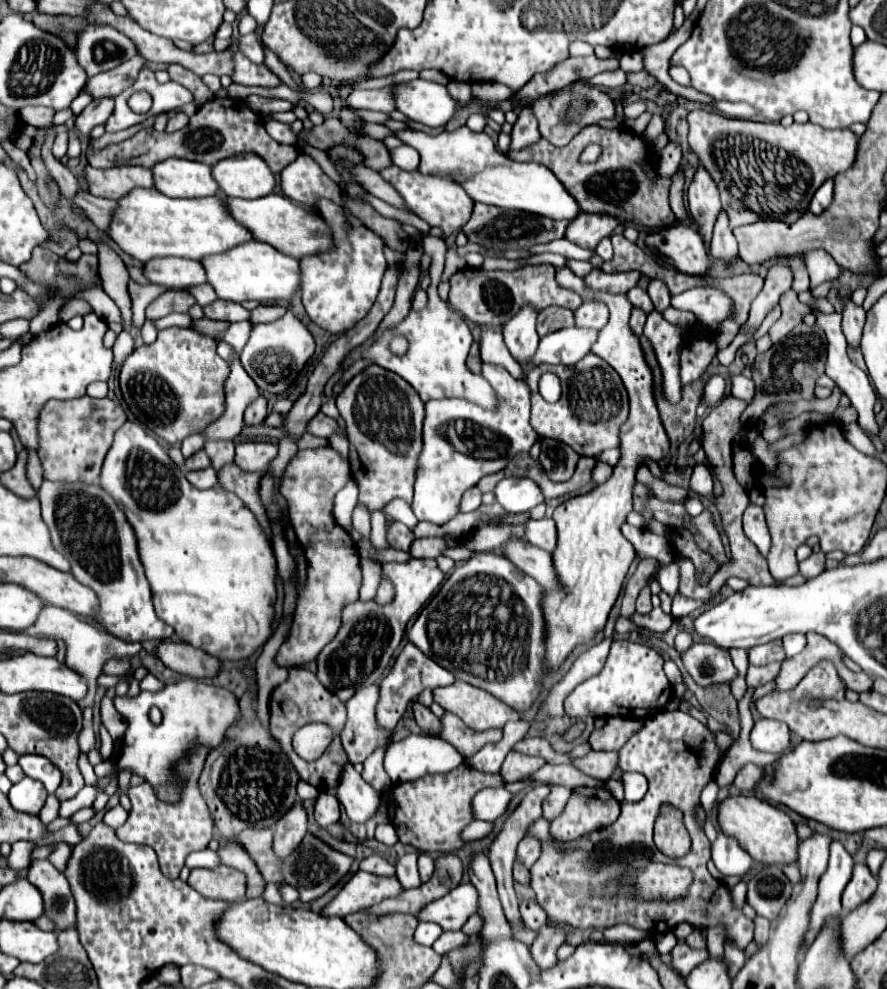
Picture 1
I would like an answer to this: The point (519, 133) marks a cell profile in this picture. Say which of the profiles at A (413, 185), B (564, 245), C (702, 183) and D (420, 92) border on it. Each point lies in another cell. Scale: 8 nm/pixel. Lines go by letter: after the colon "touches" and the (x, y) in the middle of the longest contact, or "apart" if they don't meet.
A: apart
B: apart
C: apart
D: apart

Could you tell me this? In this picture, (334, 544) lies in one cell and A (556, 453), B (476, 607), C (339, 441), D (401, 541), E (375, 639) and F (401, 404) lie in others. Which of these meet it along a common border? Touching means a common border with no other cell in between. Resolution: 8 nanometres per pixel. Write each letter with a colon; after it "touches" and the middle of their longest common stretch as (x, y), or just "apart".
A: apart
B: apart
C: touches (338, 452)
D: apart
E: touches (338, 630)
F: touches (349, 470)

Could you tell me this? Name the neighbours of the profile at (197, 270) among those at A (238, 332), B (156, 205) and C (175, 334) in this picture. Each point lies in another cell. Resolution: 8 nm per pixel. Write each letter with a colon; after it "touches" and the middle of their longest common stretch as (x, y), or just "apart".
A: apart
B: touches (173, 256)
C: apart

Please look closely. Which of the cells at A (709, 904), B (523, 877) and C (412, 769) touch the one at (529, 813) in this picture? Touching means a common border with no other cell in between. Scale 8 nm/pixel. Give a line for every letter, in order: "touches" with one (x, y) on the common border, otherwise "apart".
A: touches (531, 823)
B: touches (512, 872)
C: apart

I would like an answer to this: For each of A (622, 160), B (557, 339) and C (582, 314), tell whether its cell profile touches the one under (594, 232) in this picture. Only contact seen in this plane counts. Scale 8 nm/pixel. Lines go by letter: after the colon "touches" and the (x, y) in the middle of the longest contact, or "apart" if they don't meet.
A: touches (603, 213)
B: apart
C: apart

